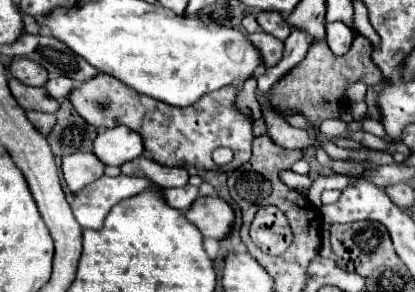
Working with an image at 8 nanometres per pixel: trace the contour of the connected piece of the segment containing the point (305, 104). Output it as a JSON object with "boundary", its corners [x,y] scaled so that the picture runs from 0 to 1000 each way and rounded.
{"boundary":[[[863,123],[853,164],[839,171],[829,192],[800,185],[786,144],[752,144],[737,199],[689,260],[670,295],[660,295],[655,322],[641,329],[660,370],[670,370],[684,397],[704,390],[708,377],[742,397],[757,425],[771,425],[786,404],[814,404],[814,384],[829,370],[829,308],[848,281],[877,288],[916,288],[920,247],[892,212],[896,151],[887,130]]]}

